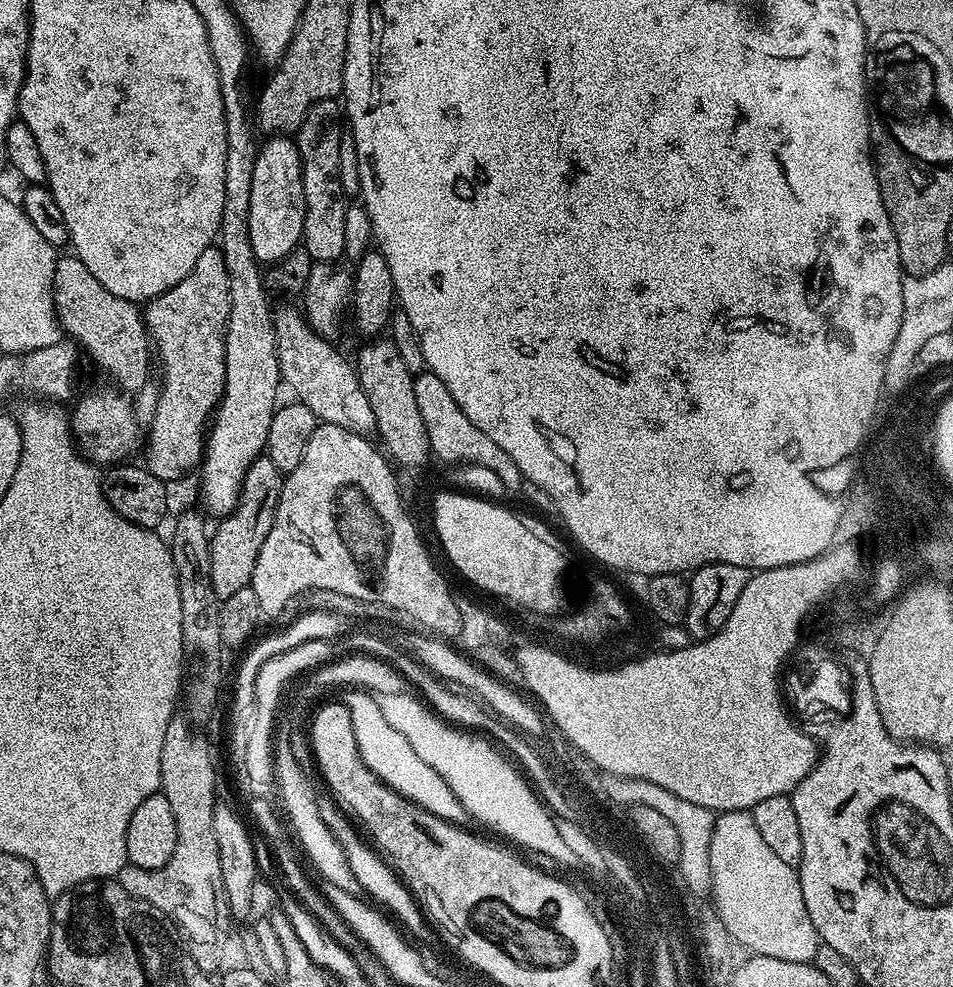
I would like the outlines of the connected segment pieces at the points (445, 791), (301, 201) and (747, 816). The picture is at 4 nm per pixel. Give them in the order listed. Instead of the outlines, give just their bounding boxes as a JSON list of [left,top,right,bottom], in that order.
[[340,688,470,827],[250,134,306,265],[708,811,822,964]]

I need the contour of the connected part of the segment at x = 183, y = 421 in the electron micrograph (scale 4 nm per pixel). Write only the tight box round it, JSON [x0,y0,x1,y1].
[142,246,230,483]

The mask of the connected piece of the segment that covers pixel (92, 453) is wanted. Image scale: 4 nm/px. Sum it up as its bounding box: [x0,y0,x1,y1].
[70,388,142,466]

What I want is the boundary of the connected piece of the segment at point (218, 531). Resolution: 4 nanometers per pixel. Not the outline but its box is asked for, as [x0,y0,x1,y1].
[210,454,285,582]

